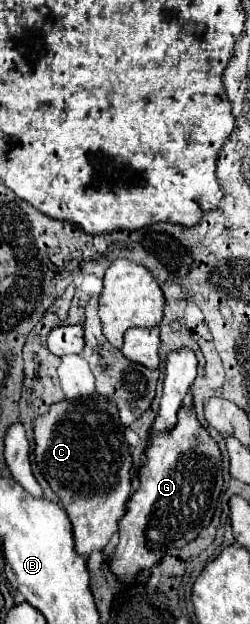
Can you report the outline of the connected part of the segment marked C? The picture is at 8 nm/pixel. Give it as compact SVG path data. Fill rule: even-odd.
M84 397L84 399L62 399L58 403L54 403L50 407L48 413L40 415L34 419L34 457L36 457L36 463L38 463L38 469L42 471L44 479L48 481L48 485L52 487L52 491L56 493L56 497L60 499L64 511L68 513L68 519L72 523L72 533L74 533L74 543L76 543L76 553L80 557L88 557L92 551L102 551L106 547L106 543L110 541L110 537L118 531L118 523L120 519L124 517L124 511L126 511L126 501L130 497L130 469L132 469L132 457L130 457L130 447L124 439L124 425L120 423L120 417L118 417L118 407L116 403L110 399L110 397Z

